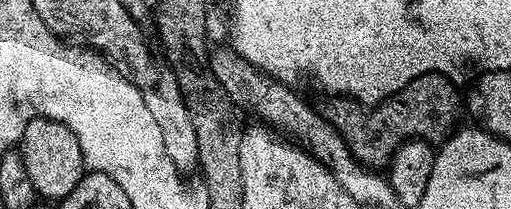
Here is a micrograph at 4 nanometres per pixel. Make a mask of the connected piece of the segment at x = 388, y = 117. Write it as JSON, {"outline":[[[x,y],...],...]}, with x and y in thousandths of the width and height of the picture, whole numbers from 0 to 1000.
{"outline":[[[855,344],[810,373],[785,440],[718,526],[689,488],[667,498],[665,541],[654,560],[661,627],[701,780],[730,813],[767,780],[773,732],[798,675],[875,670],[902,589],[900,536],[904,555],[902,426]]]}

